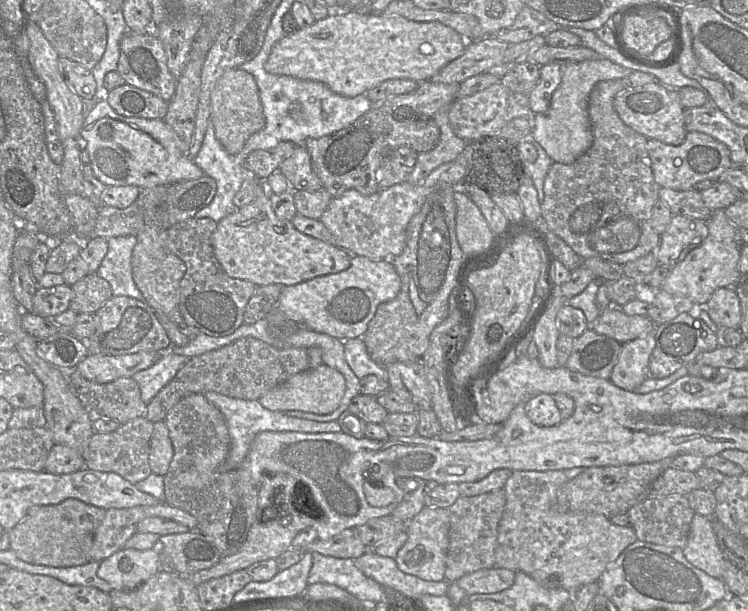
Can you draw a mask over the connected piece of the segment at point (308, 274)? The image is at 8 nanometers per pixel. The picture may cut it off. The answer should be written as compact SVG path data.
M264 185L259 189L259 196L250 204L238 208L234 213L218 222L212 235L214 254L225 273L232 277L248 280L256 286L280 284L295 285L317 276L335 274L349 268L352 255L346 250L328 244L298 231L292 221L281 220L275 214L270 194Z

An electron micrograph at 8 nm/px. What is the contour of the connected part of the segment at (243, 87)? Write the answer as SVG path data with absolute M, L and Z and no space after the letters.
M241 68L227 69L216 81L211 92L210 120L217 139L232 155L239 154L251 135L262 130L266 118L255 78Z

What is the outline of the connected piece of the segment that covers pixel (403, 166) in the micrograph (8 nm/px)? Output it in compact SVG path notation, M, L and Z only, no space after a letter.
M400 146L392 153L388 153L377 170L379 189L406 181L416 164L418 154L407 146Z

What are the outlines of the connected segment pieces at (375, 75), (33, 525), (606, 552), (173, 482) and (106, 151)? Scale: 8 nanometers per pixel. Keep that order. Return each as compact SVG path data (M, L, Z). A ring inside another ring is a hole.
M360 10L333 11L326 18L286 34L275 43L265 63L265 70L274 75L321 82L333 92L352 98L390 79L410 79L417 83L429 81L444 66L460 57L467 44L460 34L440 22L416 22L399 15Z
M70 498L55 505L31 508L24 519L9 531L10 549L18 558L51 567L76 567L90 560L90 549L97 527L106 510Z
M514 470L504 484L506 502L498 525L495 566L529 575L547 589L563 588L569 592L599 581L606 566L638 540L632 527L615 525L606 516L588 512L559 512L557 491L568 481L563 470Z
M193 393L173 406L165 418L165 425L174 454L164 475L164 503L191 514L197 520L198 530L190 531L204 535L221 556L235 554L246 541L256 519L258 486L250 476L243 476L237 470L221 471L230 447L230 435L222 413L204 394Z
M106 100L98 102L84 119L80 141L95 176L106 186L134 185L143 189L205 175L188 152L181 150L180 140L164 120L122 116Z

